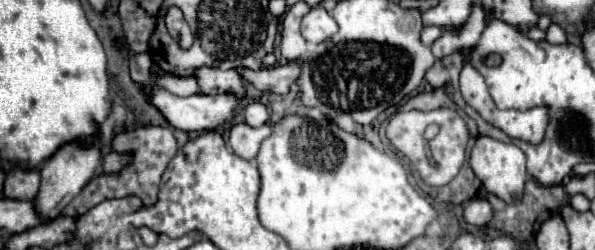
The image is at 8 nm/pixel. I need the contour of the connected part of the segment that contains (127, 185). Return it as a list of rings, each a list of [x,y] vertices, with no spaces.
[[[146,126],[146,128],[136,128],[136,130],[130,130],[130,132],[120,132],[112,140],[112,150],[118,152],[118,154],[128,154],[130,162],[120,172],[112,172],[112,174],[100,172],[96,178],[92,178],[86,184],[86,188],[62,210],[60,216],[78,218],[86,210],[90,210],[92,206],[100,204],[106,198],[122,198],[122,196],[128,196],[128,194],[136,194],[146,206],[156,204],[160,178],[162,178],[168,162],[178,152],[172,130],[170,128],[158,128],[158,126]]]

